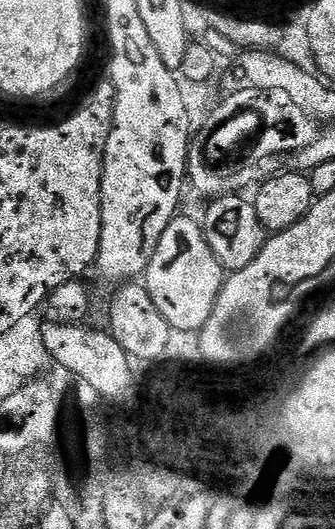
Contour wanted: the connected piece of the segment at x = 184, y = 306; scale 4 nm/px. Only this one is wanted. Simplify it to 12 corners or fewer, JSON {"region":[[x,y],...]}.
{"region":[[177,215],[144,271],[173,333],[196,334],[226,269],[201,221]]}

